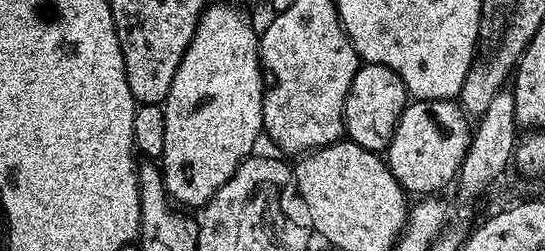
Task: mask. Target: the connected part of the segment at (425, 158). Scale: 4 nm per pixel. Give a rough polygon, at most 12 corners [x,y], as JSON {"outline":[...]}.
{"outline":[[414,100],[384,153],[407,193],[457,177],[472,124],[454,100]]}

